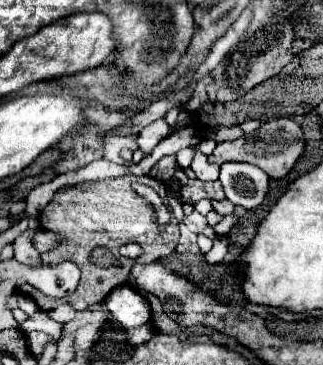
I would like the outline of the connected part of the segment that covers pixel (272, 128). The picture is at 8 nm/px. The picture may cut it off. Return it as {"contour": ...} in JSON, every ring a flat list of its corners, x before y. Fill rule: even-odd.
{"contour":[[276,118,264,122,258,130,250,134,242,134,238,140,220,142,214,152,208,156,208,162,224,164,224,162,250,162,262,168,270,178,282,178,290,172,294,162,300,158,304,150,302,128,292,118]]}

